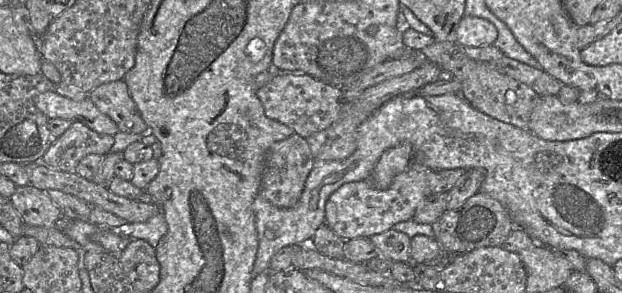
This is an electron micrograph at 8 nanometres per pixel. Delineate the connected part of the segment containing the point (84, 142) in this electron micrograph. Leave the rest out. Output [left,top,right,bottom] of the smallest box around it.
[41,121,115,173]

